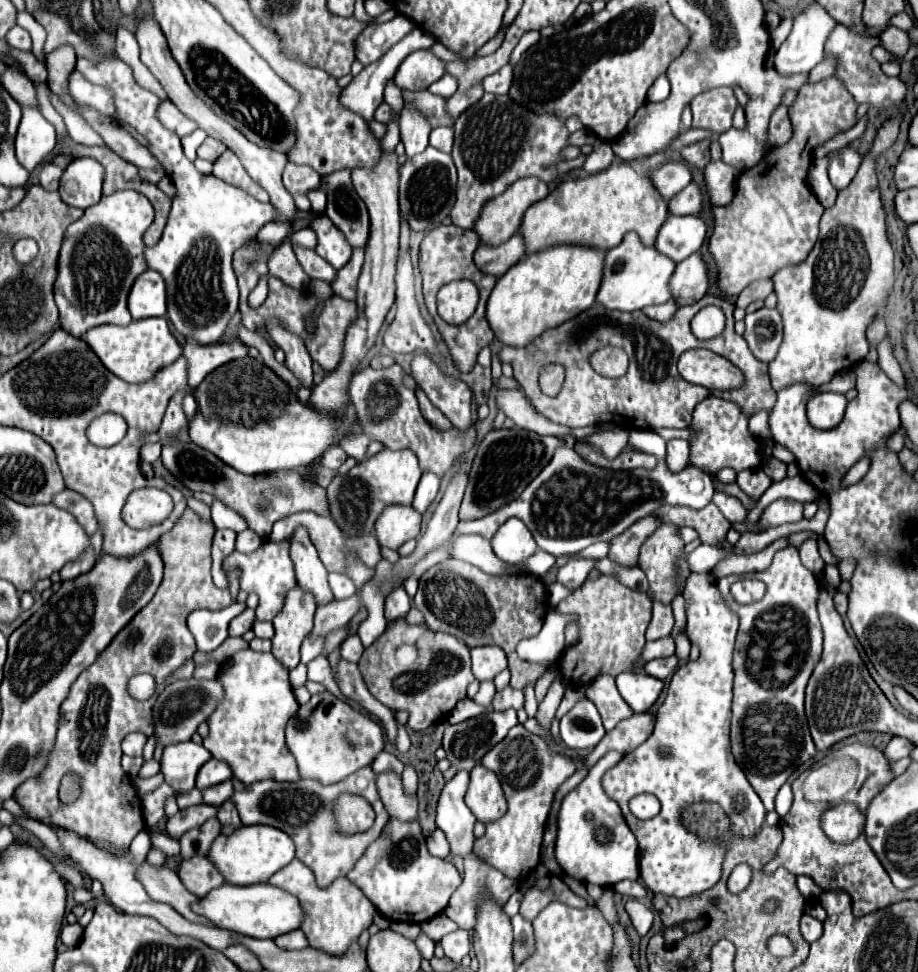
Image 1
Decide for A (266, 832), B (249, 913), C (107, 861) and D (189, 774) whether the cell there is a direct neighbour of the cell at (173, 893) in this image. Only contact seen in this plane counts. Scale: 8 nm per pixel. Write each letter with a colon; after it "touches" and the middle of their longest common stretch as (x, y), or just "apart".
A: apart
B: touches (202, 915)
C: touches (165, 902)
D: apart

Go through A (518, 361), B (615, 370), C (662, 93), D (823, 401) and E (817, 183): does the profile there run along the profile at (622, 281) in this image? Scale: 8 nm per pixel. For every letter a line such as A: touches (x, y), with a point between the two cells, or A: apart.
A: touches (618, 309)
B: apart
C: apart
D: apart
E: apart

